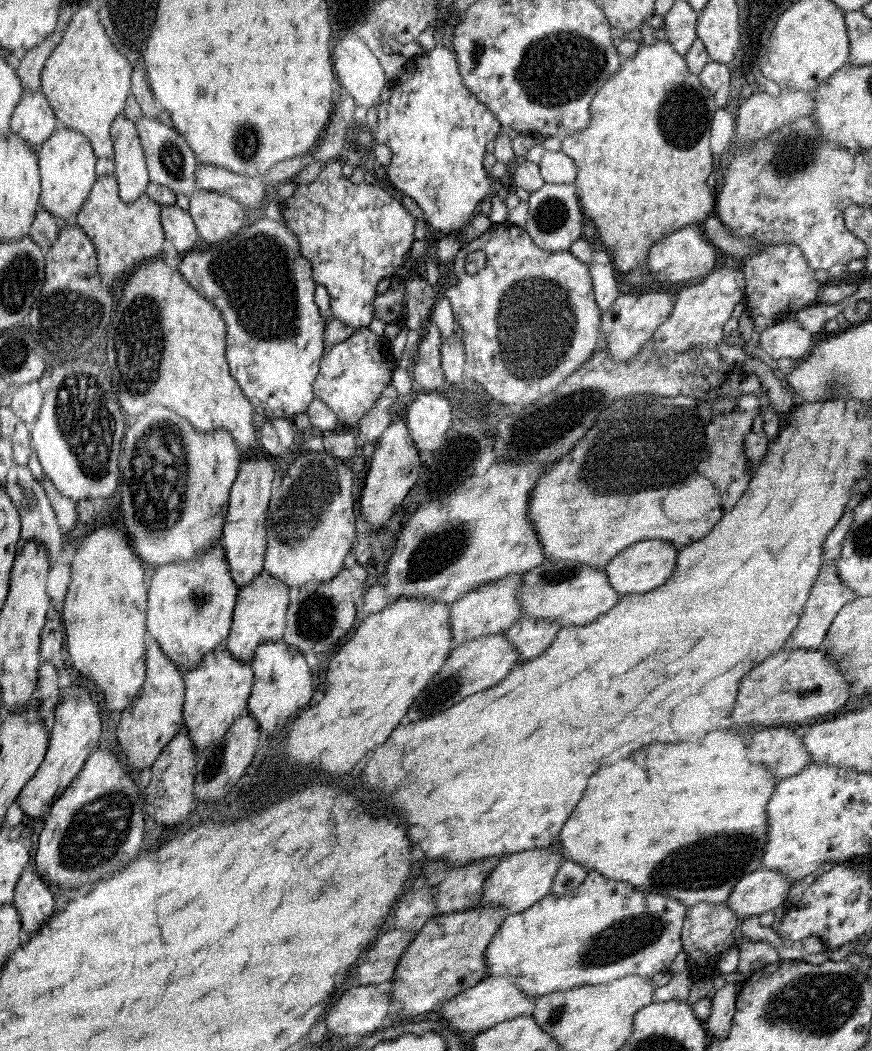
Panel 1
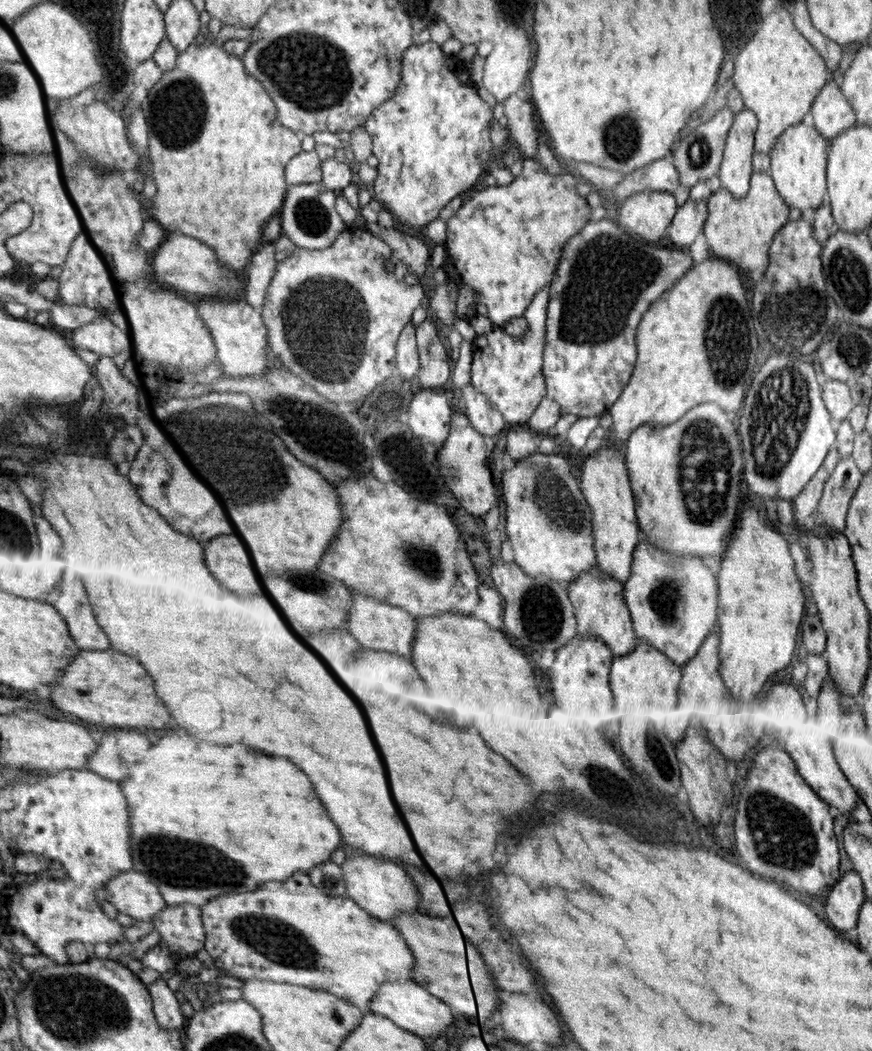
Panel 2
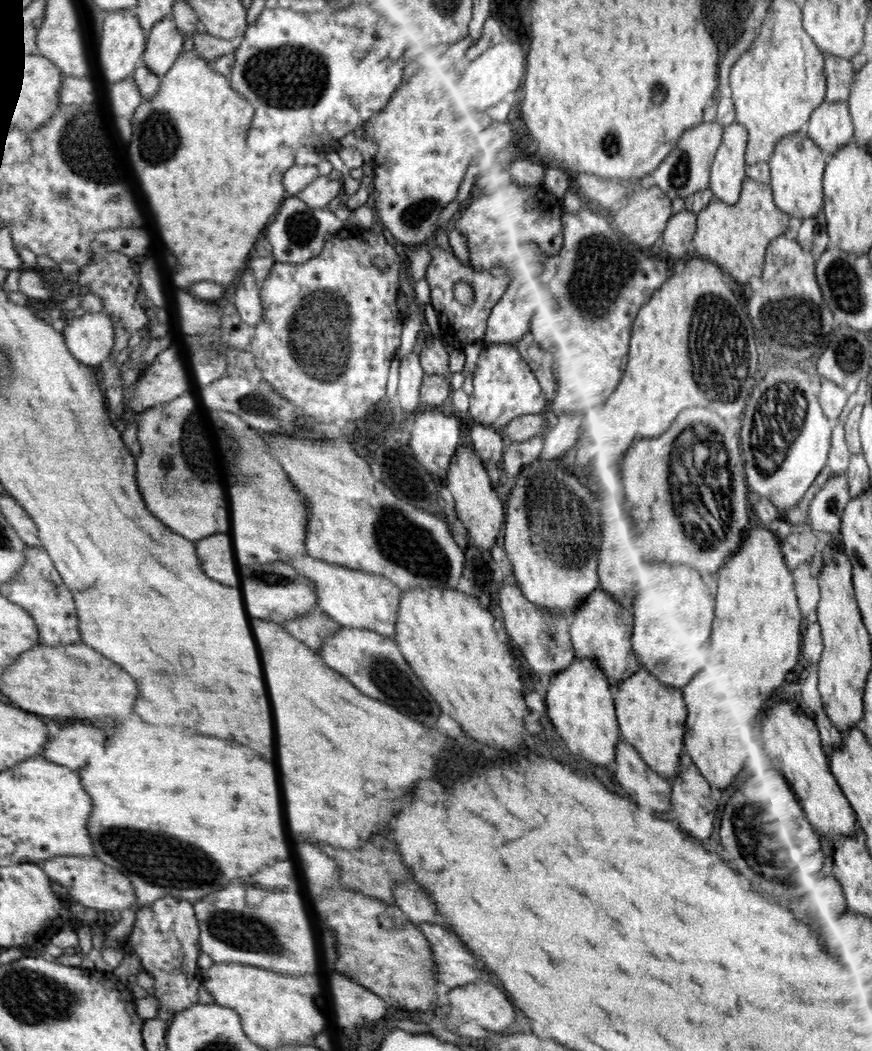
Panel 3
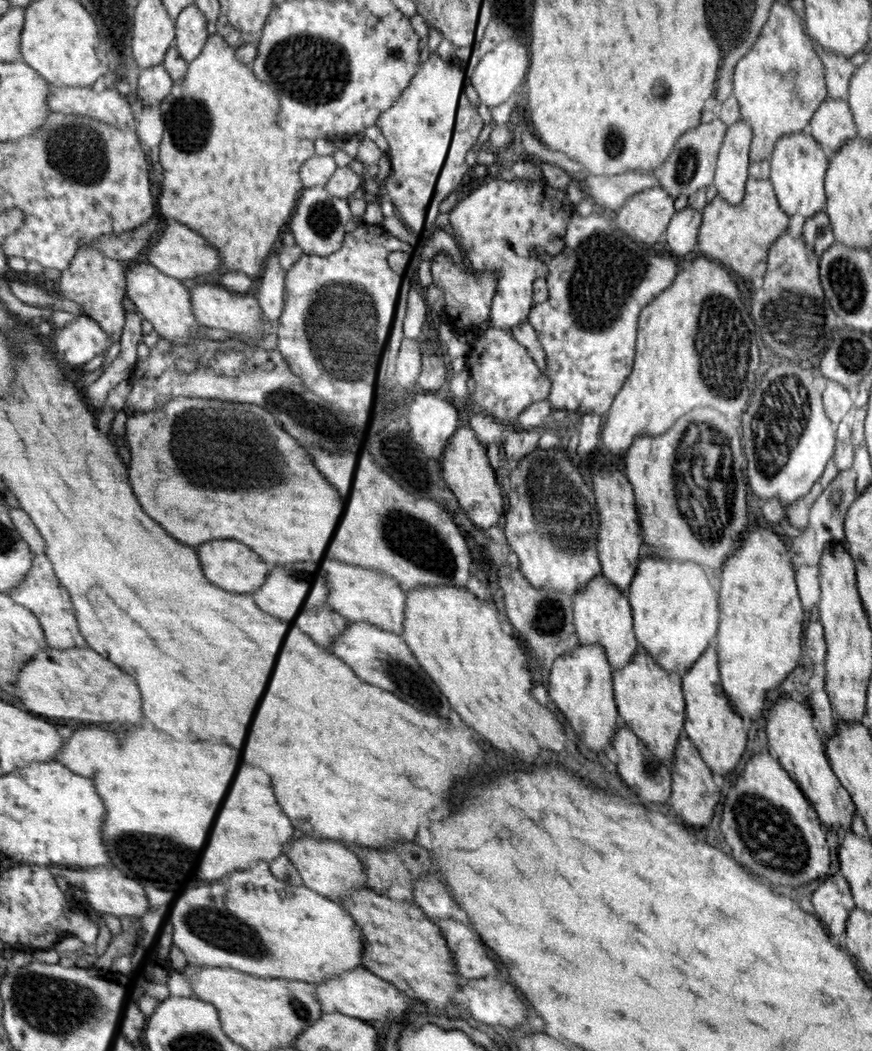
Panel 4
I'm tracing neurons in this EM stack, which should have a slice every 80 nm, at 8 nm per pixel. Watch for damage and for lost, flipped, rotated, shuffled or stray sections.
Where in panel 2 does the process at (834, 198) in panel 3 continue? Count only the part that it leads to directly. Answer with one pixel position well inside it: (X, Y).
(861, 181)

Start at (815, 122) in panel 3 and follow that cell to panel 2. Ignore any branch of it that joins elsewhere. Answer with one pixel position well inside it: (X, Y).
(832, 113)

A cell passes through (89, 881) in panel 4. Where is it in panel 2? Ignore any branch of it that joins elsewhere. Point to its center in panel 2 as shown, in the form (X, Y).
(138, 896)

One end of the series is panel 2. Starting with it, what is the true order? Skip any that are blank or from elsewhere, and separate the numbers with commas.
2, 1, 4, 3

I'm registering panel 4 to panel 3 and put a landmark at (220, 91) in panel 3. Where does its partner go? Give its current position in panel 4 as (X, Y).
(241, 82)

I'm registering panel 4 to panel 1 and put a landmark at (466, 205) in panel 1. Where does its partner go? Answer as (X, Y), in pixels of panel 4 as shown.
(413, 208)

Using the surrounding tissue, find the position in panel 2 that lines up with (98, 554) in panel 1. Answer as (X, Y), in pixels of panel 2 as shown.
(764, 554)

